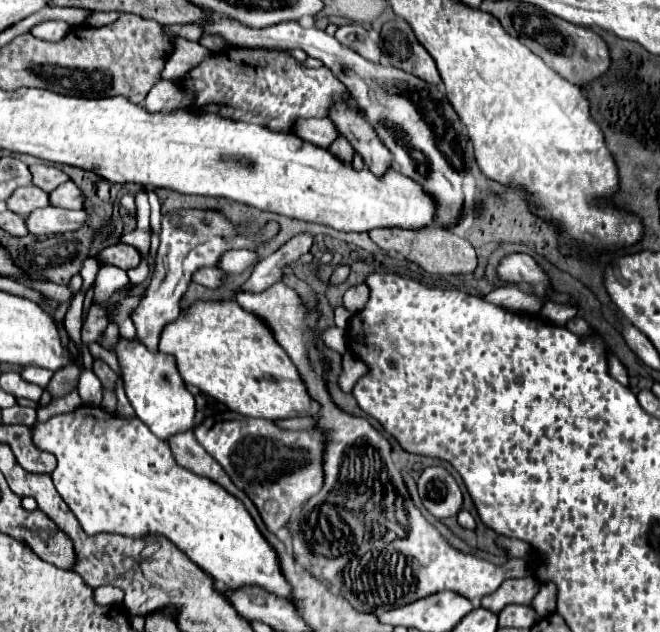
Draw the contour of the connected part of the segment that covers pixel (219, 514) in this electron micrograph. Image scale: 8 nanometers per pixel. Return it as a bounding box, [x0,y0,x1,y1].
[32,405,294,601]

